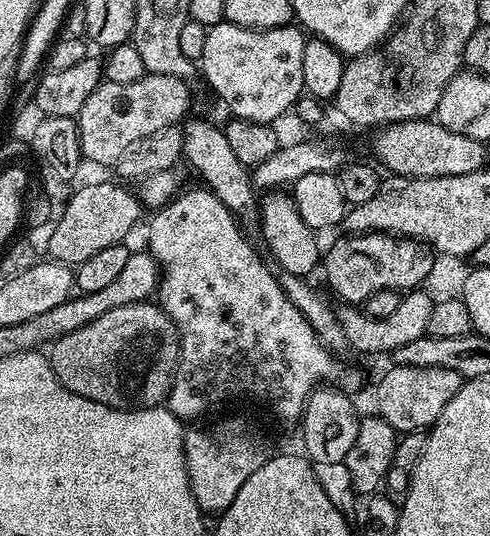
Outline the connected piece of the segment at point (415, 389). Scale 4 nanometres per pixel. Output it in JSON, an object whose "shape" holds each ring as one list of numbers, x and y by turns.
{"shape":[[396,365,390,368,377,387,375,411,383,421,387,421,387,425,391,425,391,429,399,433,432,428,443,409,447,409,447,401,451,401,451,397,459,393,463,382,461,375,455,373,455,369,419,369]]}

